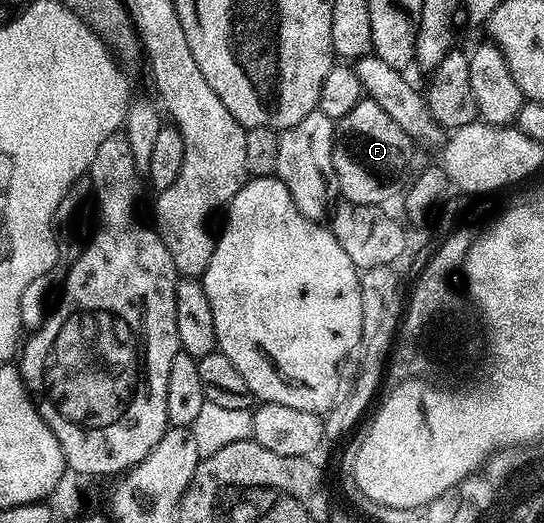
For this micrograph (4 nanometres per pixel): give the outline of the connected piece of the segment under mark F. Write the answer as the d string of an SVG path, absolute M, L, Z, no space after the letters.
M365 97L358 104L354 104L354 108L350 108L350 112L346 112L344 118L336 122L336 140L332 143L332 163L336 169L339 193L347 201L358 204L367 206L388 204L396 193L400 194L405 189L409 181L408 169L412 166L412 149L414 149L412 138L406 136L406 132L402 132L402 128L398 128L394 120L390 120L390 115L385 110L378 108L374 99Z

